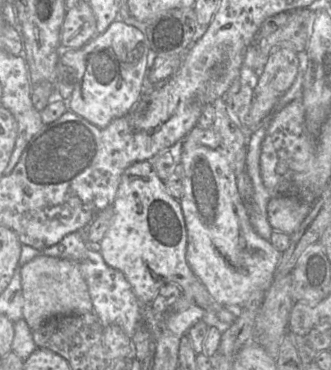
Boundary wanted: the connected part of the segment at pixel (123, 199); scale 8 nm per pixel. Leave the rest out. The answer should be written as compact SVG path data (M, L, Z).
M152 160L135 162L125 169L112 207L114 215L100 241L100 253L107 265L125 276L142 305L150 306L163 285L177 283L191 303L215 309L211 295L186 259L187 230L180 201L168 193Z

